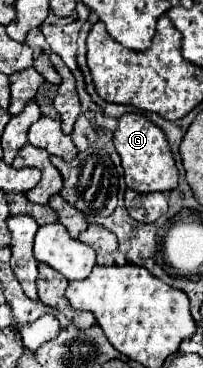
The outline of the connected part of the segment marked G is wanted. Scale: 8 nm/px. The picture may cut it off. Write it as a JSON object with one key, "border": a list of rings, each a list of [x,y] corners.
{"border":[[[125,113],[117,121],[113,143],[121,157],[125,169],[125,183],[129,189],[139,193],[153,193],[153,191],[171,191],[177,187],[177,167],[169,143],[165,139],[165,133],[149,119],[145,119],[139,113]]]}

